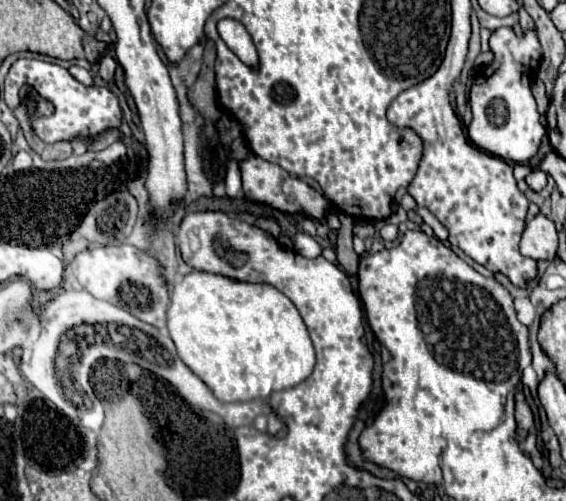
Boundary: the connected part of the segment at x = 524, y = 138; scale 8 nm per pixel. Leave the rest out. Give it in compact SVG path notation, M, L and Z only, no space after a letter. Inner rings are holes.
M499 27L489 39L493 61L485 67L483 79L475 81L469 93L473 121L469 125L469 139L483 151L513 163L529 163L537 155L545 127L539 121L537 103L531 93L531 83L541 61L541 45L535 33L517 37L511 27Z

